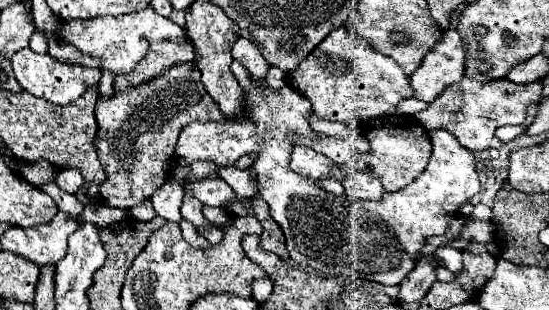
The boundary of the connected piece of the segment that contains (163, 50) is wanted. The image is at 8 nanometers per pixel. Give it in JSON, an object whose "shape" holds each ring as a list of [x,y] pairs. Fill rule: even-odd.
{"shape":[[[157,41],[149,45],[147,55],[137,63],[133,71],[119,75],[115,79],[115,91],[121,93],[127,87],[151,81],[157,75],[161,75],[165,69],[193,59],[195,59],[195,49],[187,41]]]}

